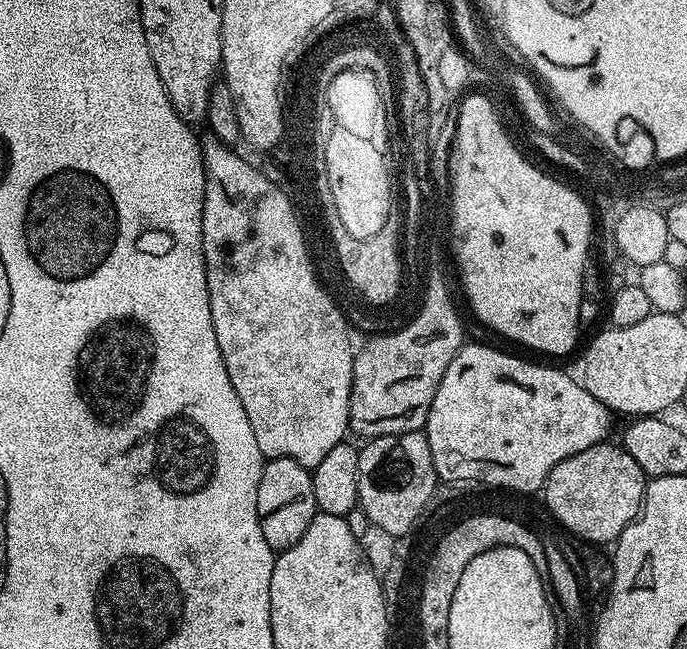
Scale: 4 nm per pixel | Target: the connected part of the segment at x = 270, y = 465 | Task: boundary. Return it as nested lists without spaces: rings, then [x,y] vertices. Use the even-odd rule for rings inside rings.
[[[294,458],[269,459],[262,478],[258,478],[258,522],[268,545],[274,550],[294,546],[294,542],[306,534],[306,526],[310,526],[317,511],[311,471],[294,462]]]

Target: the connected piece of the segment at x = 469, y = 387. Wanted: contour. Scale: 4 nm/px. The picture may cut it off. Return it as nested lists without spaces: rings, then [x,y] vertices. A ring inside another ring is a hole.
[[[465,343],[459,348],[456,356],[446,366],[446,374],[442,374],[442,382],[434,394],[434,402],[430,406],[430,414],[426,425],[426,435],[430,442],[430,454],[434,458],[434,470],[441,481],[462,480],[466,476],[480,477],[481,480],[495,481],[496,483],[515,485],[518,488],[535,488],[540,484],[540,480],[546,482],[550,470],[558,462],[578,454],[582,450],[590,450],[590,446],[605,443],[612,432],[612,419],[614,413],[607,408],[594,394],[590,394],[579,379],[567,376],[560,368],[547,368],[544,364],[535,364],[532,360],[523,360],[520,356],[511,356],[508,352],[499,352],[496,348],[491,348],[488,344]]]

